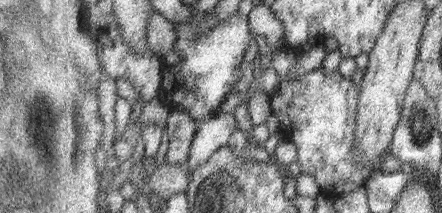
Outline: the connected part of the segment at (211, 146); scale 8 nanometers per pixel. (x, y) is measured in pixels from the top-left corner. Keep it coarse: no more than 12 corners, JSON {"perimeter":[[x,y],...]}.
{"perimeter":[[232,111],[197,123],[190,180],[238,128]]}

